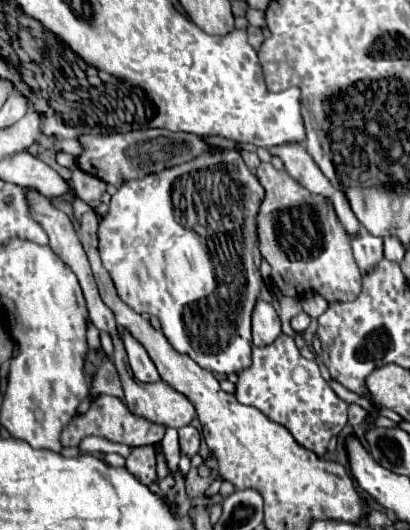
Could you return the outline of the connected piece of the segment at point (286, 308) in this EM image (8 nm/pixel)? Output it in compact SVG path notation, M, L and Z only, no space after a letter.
M282 296L279 298L282 332L291 337L294 337L295 331L290 325L290 320L302 311L302 306L299 299Z

